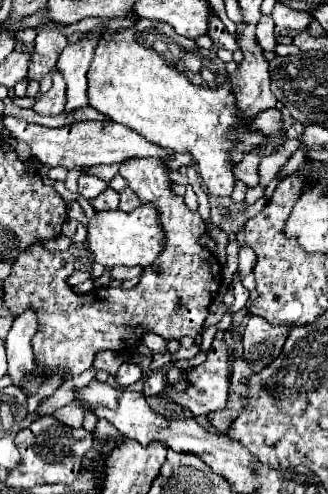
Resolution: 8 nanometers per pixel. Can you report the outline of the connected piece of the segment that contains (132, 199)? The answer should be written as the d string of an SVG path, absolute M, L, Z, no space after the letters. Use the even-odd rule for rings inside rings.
M126 188L126 190L122 190L120 192L120 210L122 212L132 212L132 210L136 210L140 206L140 200L138 200L138 196L130 190L130 188Z

